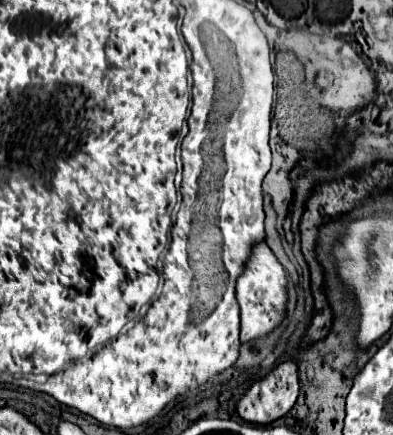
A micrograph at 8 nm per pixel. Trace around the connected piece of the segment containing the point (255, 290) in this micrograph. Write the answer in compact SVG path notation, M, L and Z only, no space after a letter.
M266 243L256 245L250 255L250 261L236 285L236 297L240 303L240 317L242 317L242 325L240 325L242 327L242 331L240 331L242 343L248 343L258 337L266 337L282 323L282 319L286 317L286 303L288 303L286 285L288 285L286 269L274 257L270 247Z

